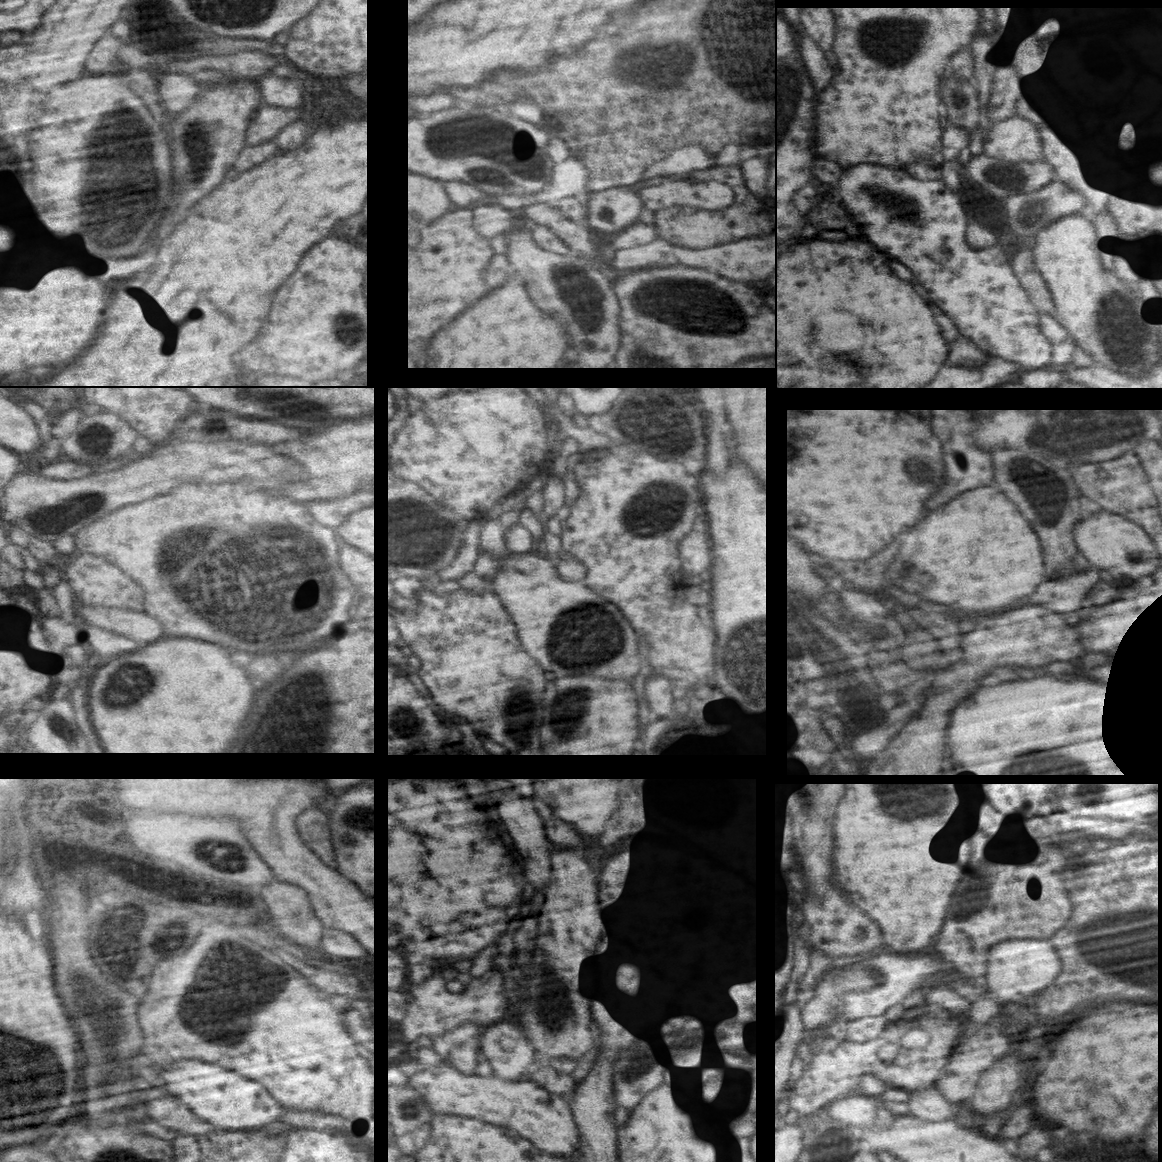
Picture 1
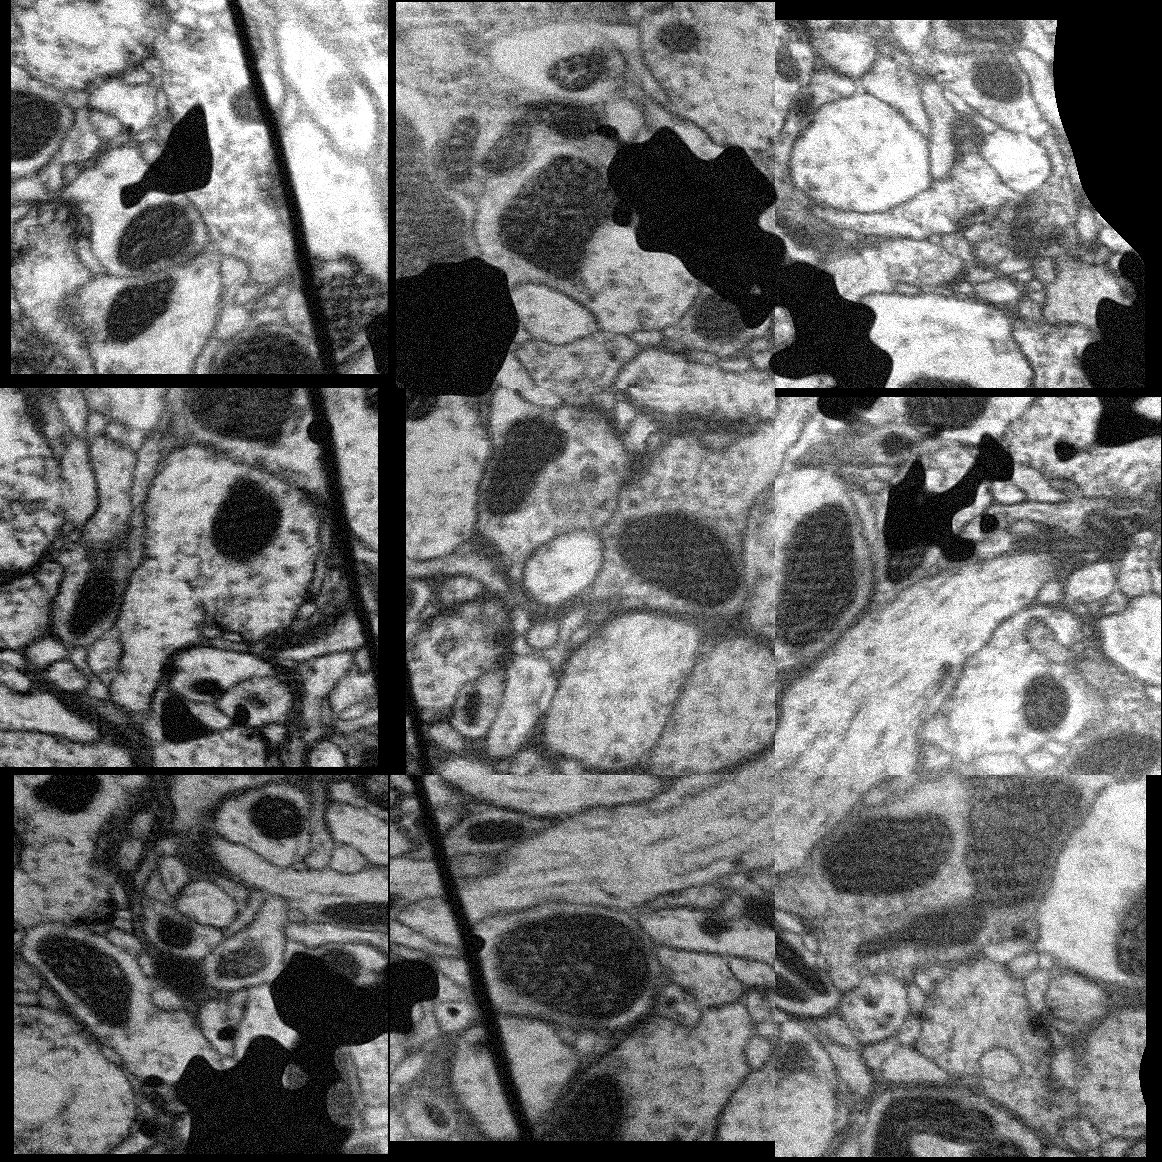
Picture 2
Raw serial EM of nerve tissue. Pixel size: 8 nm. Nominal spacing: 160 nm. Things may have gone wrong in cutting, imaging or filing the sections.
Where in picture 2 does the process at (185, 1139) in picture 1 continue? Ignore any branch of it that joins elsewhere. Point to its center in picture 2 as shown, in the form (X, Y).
(590, 366)

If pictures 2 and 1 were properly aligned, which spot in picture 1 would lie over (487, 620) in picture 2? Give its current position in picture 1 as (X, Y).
(962, 1009)

